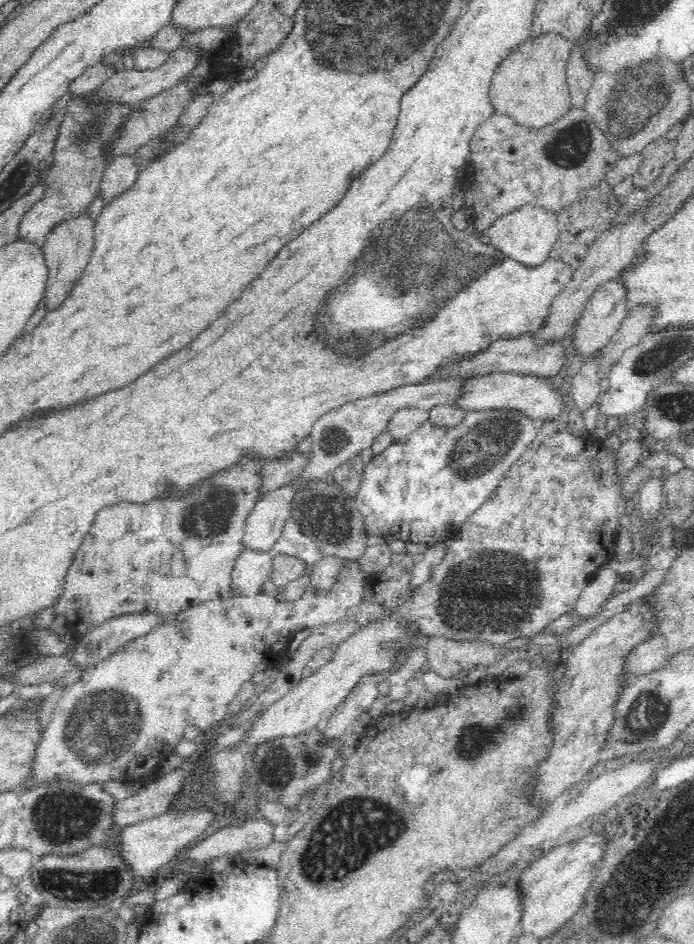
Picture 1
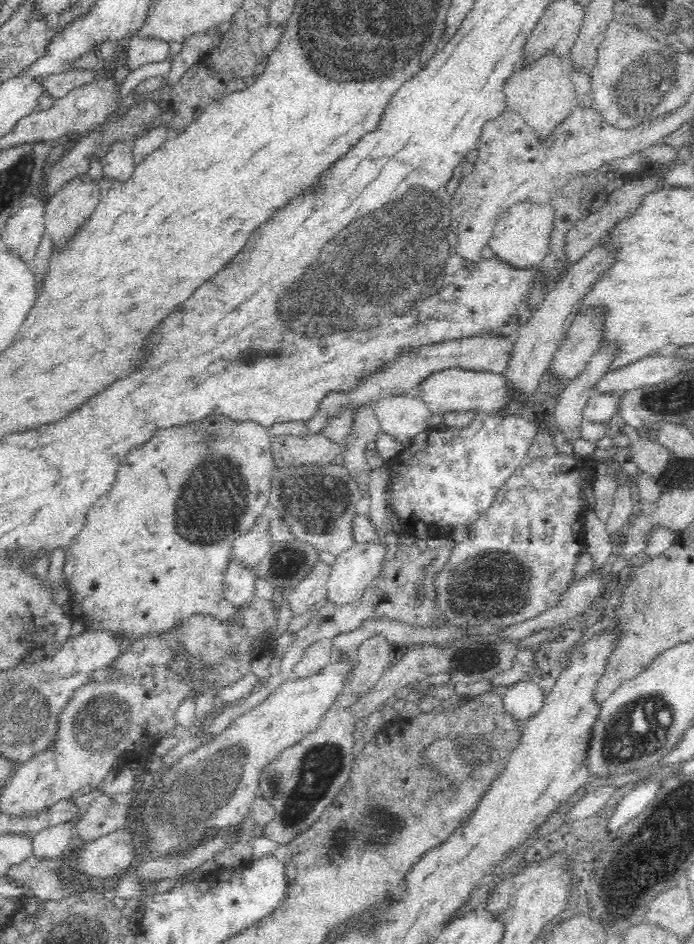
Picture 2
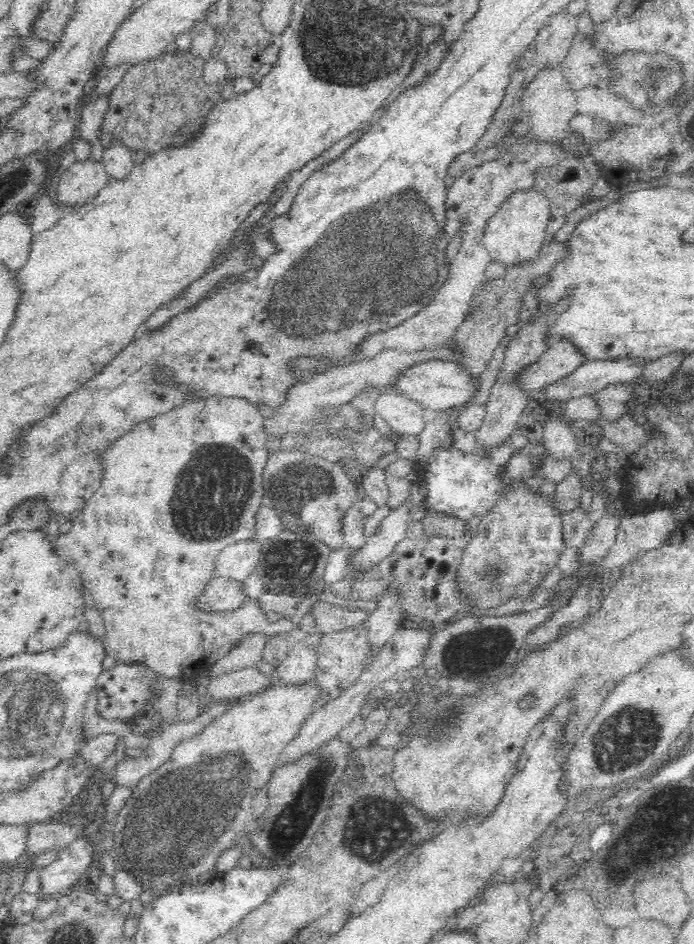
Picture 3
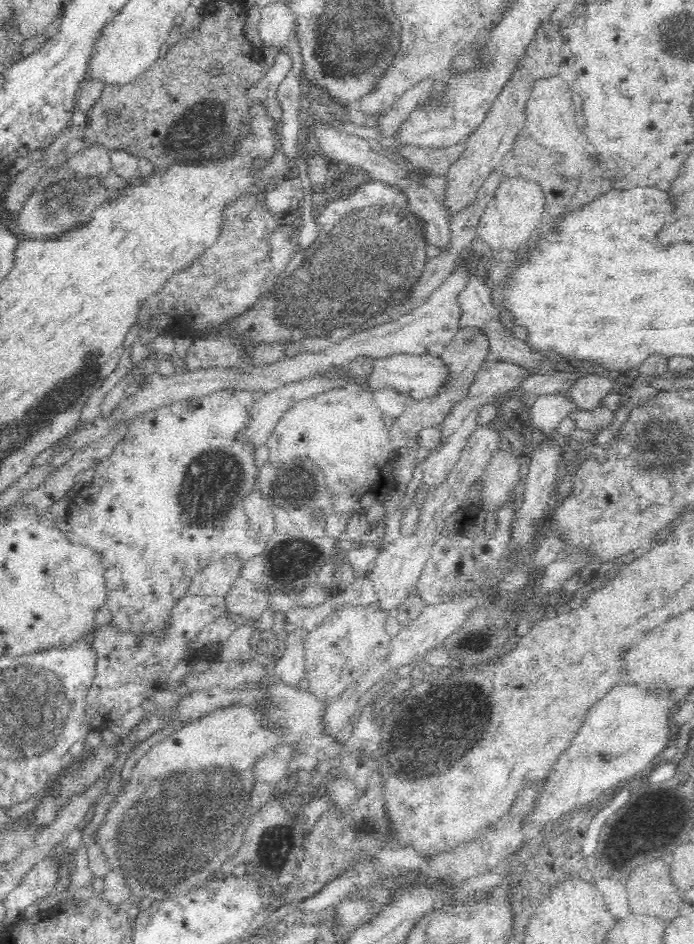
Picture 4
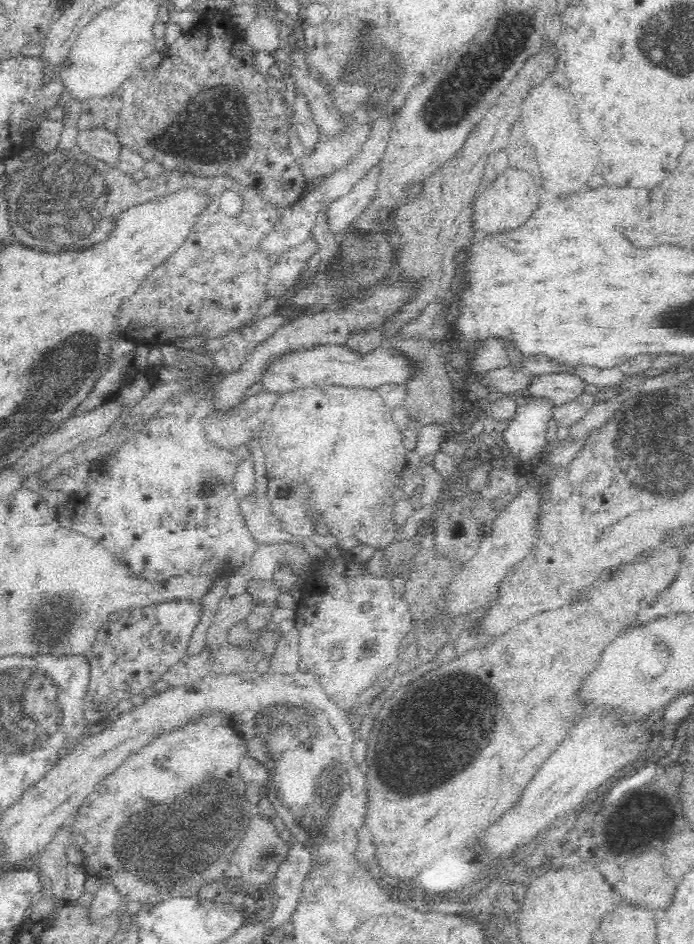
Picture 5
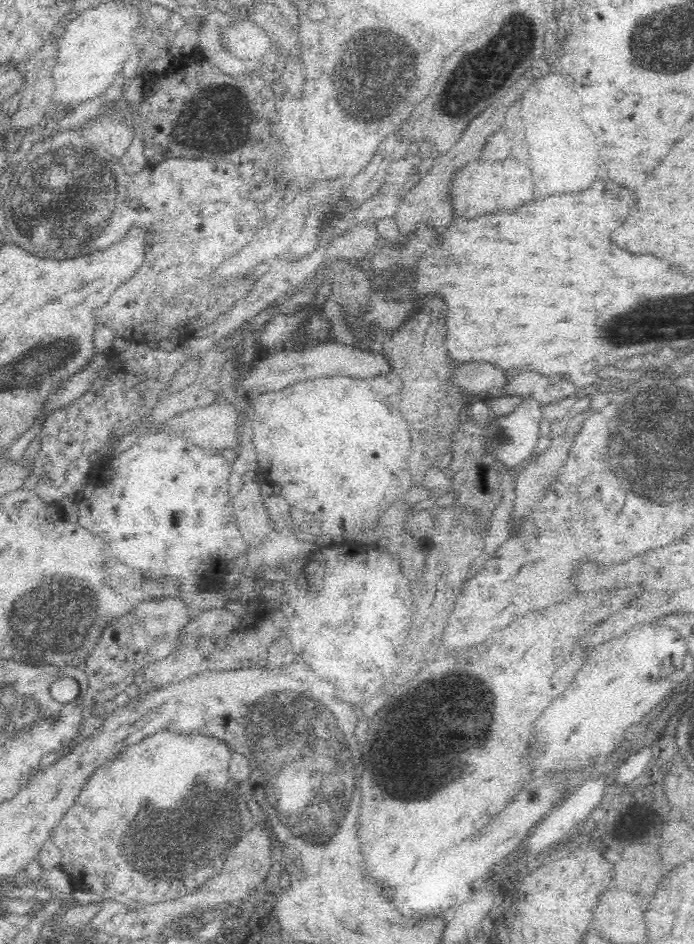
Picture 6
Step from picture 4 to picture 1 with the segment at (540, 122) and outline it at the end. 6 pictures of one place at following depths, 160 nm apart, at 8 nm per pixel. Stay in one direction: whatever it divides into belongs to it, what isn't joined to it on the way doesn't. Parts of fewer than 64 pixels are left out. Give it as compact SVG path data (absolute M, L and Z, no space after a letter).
M542 34L542 36L538 36L538 38L526 40L516 52L512 52L512 54L500 64L500 68L496 70L496 74L494 74L494 78L492 78L490 99L492 99L494 107L496 107L496 112L506 113L519 124L533 129L541 129L548 126L553 127L559 118L566 116L567 112L572 109L573 106L565 64L569 50L574 44L575 41L566 40L557 34Z

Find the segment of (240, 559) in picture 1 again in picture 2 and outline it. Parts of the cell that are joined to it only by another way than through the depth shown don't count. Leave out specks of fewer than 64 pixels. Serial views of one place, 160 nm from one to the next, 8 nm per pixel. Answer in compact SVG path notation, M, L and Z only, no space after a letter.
M230 560L223 574L221 596L236 608L249 603L255 596L258 571L244 568L236 560Z

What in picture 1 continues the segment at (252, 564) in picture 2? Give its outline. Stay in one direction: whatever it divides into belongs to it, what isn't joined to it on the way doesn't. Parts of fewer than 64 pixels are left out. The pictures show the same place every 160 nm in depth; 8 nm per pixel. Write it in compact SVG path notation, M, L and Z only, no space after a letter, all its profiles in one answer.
M289 483L263 495L246 519L241 539L244 549L274 553L274 544L291 516L292 496Z

